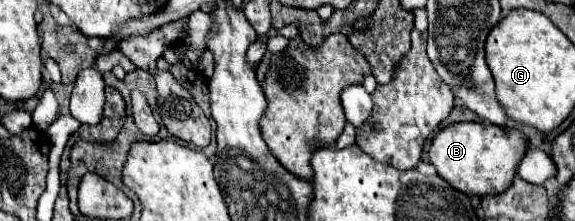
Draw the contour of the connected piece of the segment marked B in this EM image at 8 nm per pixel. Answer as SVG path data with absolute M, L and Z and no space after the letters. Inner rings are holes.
M456 122L442 128L430 144L428 158L438 176L468 196L504 192L516 174L518 162L526 152L524 134L516 128L502 128L484 122Z

